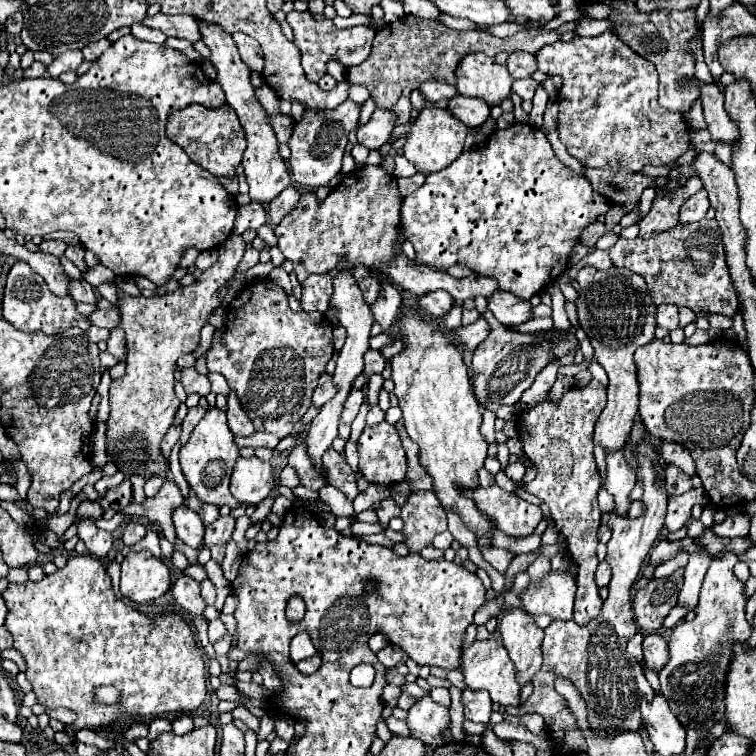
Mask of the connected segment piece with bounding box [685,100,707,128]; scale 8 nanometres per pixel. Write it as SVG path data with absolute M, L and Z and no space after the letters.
M699 100L695 102L695 106L691 106L691 110L685 114L689 126L697 126L697 128L707 128L707 122L703 118L703 108L699 106Z

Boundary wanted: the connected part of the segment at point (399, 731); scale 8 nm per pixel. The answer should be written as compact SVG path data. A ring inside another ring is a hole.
M390 716L386 721L387 727L393 734L399 736L409 736L410 730L405 720L399 720L394 716Z

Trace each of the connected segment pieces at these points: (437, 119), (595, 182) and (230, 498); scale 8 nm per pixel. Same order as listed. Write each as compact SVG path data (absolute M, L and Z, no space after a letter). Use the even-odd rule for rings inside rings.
M427 102L423 112L417 116L415 126L409 132L407 142L403 146L405 158L423 174L439 172L439 170L447 168L453 160L457 160L457 156L463 152L467 130L469 128L463 122L459 122L457 118L453 118L447 110L441 110L441 108Z
M586 167L584 175L599 194L603 194L609 202L623 204L627 212L635 208L641 192L647 186L655 186L653 178L647 178L643 174L631 174L625 170L611 172L607 169Z
M217 406L209 408L207 414L203 416L203 420L195 426L195 430L191 432L189 442L181 448L179 452L179 460L181 460L181 470L189 482L189 486L197 492L197 496L203 502L211 502L211 504L227 504L229 508L239 508L241 502L237 502L237 498L229 492L229 478L231 472L237 464L239 454L239 446L233 440L235 436L231 434L229 426L227 426L227 418L225 412Z

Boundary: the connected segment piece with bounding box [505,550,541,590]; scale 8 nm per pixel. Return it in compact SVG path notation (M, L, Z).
M535 550L535 552L529 552L529 554L521 554L521 556L515 556L515 558L513 558L513 562L511 562L511 566L509 566L507 574L505 574L505 590L511 588L515 574L517 574L517 572L525 572L527 566L529 566L537 556L541 556L541 550Z

